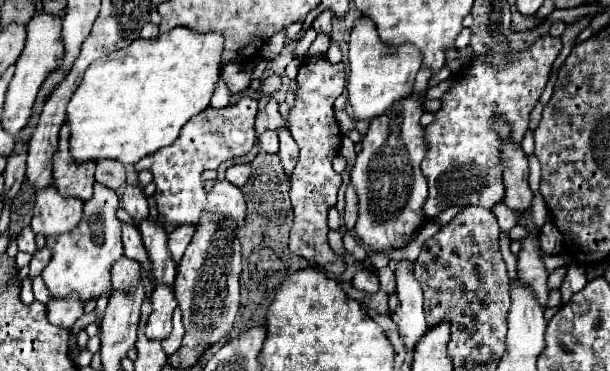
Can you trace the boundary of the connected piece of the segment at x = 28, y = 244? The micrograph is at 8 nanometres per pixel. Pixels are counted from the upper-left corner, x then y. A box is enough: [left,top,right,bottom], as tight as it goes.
[17,226,35,254]

